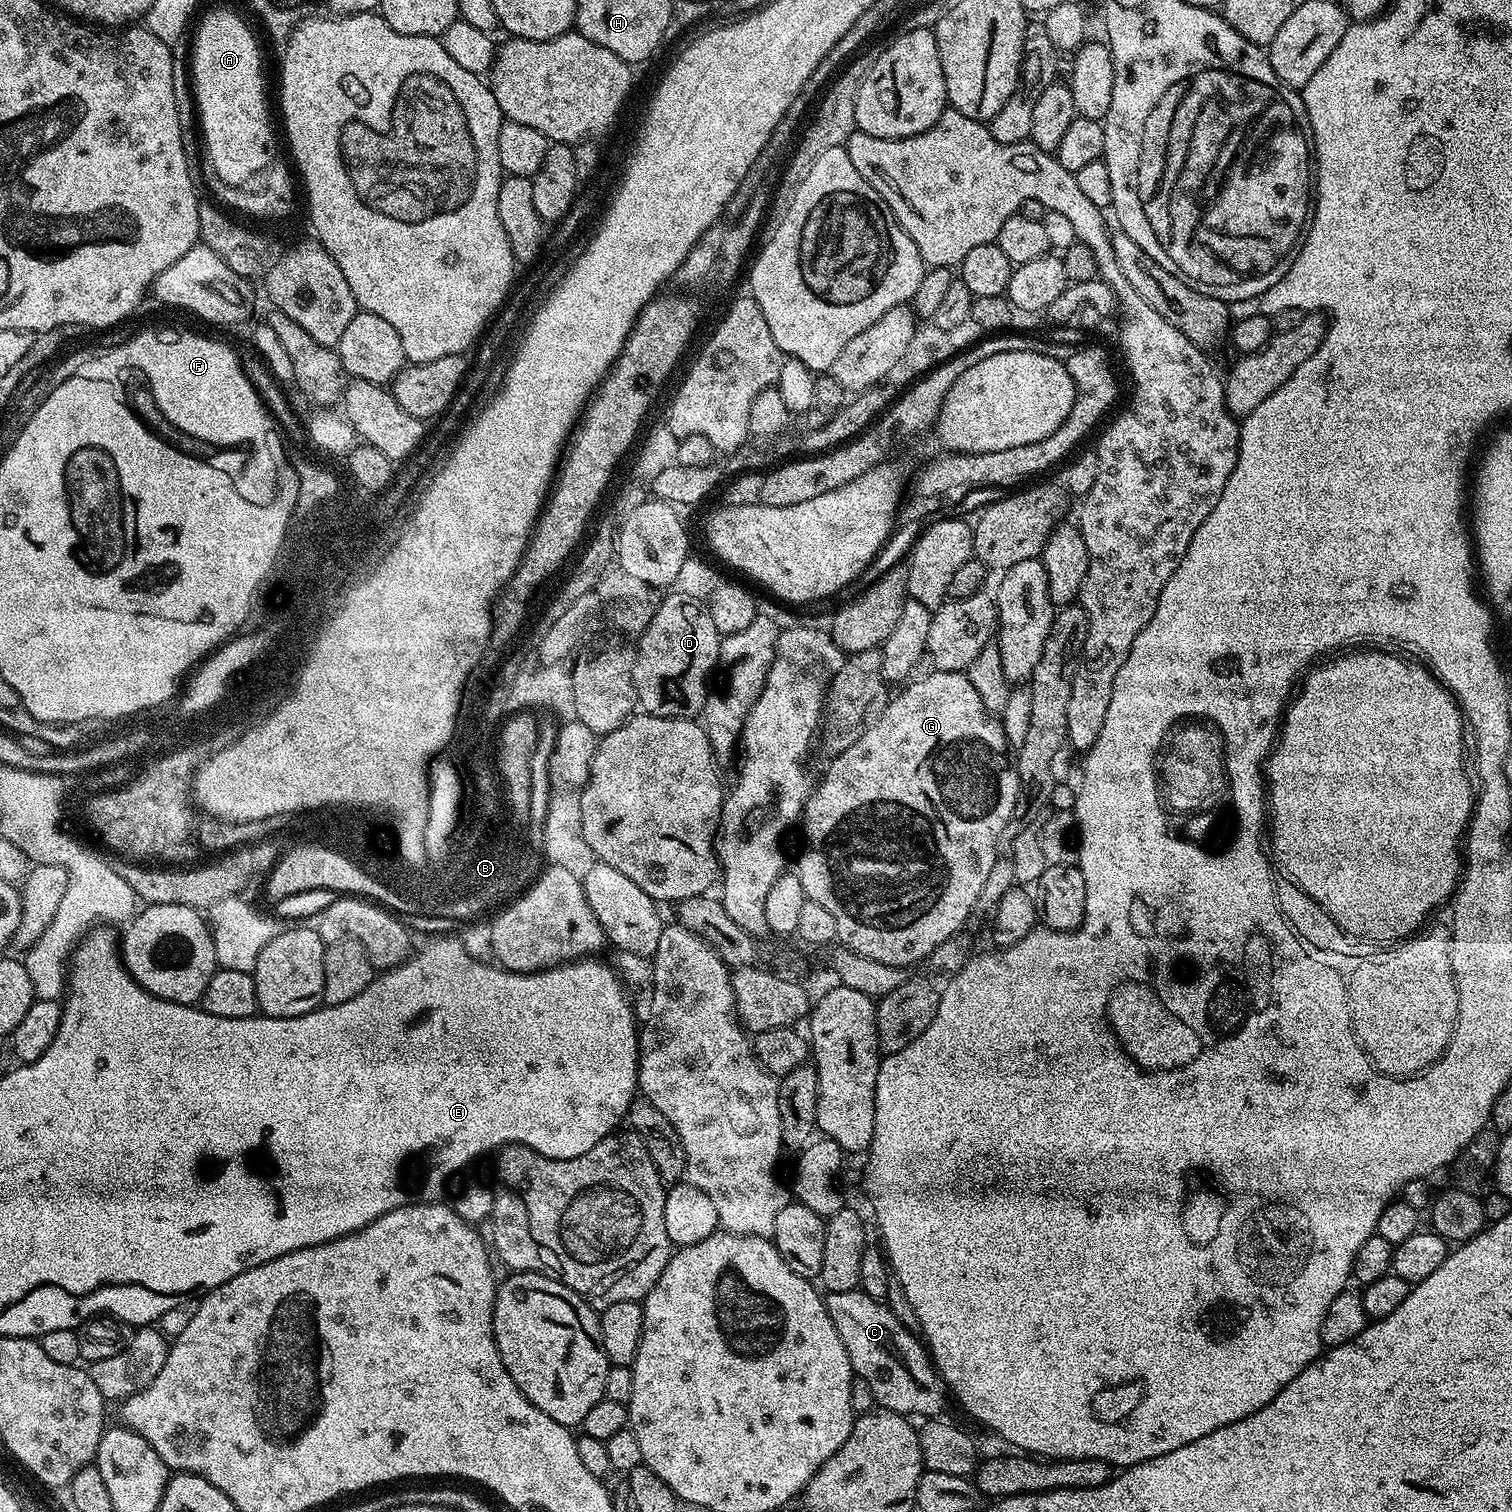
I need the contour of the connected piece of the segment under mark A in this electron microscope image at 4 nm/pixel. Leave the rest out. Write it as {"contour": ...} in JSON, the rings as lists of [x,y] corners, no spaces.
{"contour":[[[220,8],[217,12],[208,12],[200,20],[196,28],[196,41],[192,44],[192,84],[196,87],[196,108],[200,111],[200,128],[204,131],[204,148],[208,151],[208,160],[216,171],[221,185],[244,186],[255,172],[263,173],[273,163],[272,157],[272,120],[268,117],[268,100],[264,97],[264,72],[260,69],[260,48],[256,45],[256,36],[248,29],[248,24],[236,12],[227,12]]]}

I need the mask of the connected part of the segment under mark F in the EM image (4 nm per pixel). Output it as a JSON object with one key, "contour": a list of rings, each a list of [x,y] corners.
{"contour":[[[146,330],[104,352],[88,358],[81,357],[75,376],[115,385],[119,374],[126,368],[137,369],[146,378],[145,383],[158,403],[160,413],[183,433],[204,440],[217,448],[230,448],[226,446],[238,444],[262,446],[269,441],[267,438],[272,428],[274,429],[274,418],[254,390],[253,384],[246,378],[239,353],[236,354],[228,345],[198,334],[188,334],[170,341],[158,330]]]}

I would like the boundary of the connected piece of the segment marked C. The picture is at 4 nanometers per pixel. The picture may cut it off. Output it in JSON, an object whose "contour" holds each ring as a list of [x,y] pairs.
{"contour":[[[862,1291],[829,1292],[824,1296],[824,1305],[830,1314],[830,1322],[834,1322],[834,1330],[838,1330],[838,1338],[842,1338],[842,1346],[846,1346],[846,1354],[850,1358],[850,1366],[856,1376],[866,1378],[870,1390],[874,1390],[877,1405],[883,1411],[897,1412],[899,1416],[909,1418],[936,1418],[941,1415],[944,1403],[950,1400],[946,1385],[932,1363],[927,1347],[916,1332],[906,1330],[902,1322],[888,1309],[887,1303],[870,1298],[870,1294]]]}

